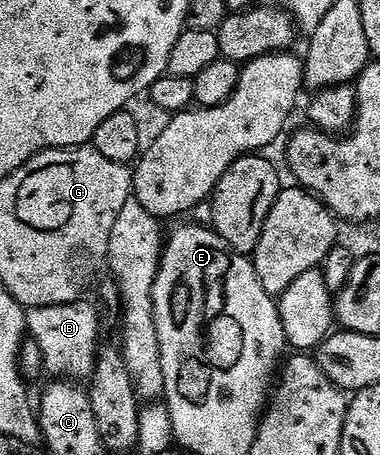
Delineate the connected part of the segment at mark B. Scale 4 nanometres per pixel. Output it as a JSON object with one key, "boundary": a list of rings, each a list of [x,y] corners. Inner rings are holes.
{"boundary":[[[87,301],[78,303],[70,303],[69,305],[53,305],[52,307],[32,307],[27,311],[27,335],[38,345],[43,354],[44,368],[49,372],[52,371],[52,376],[66,377],[71,381],[79,381],[90,376],[95,370],[95,356],[101,346],[99,340],[99,331],[101,332],[101,315],[98,310],[87,304]]]}

